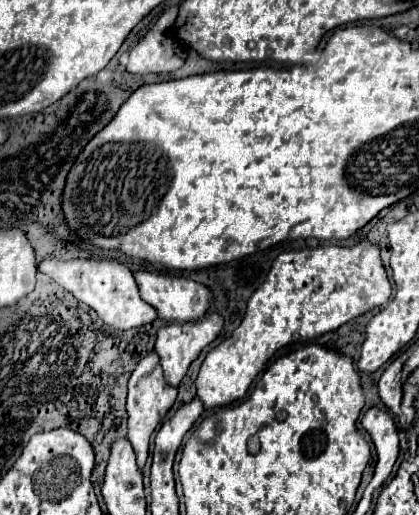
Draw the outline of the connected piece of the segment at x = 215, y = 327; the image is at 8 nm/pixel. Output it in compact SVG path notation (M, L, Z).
M210 314L204 316L198 322L184 322L184 324L172 324L172 326L162 326L158 330L158 340L156 340L156 354L160 356L160 364L164 370L164 378L170 386L178 386L182 382L182 378L186 376L188 366L198 358L198 354L204 350L204 346L212 344L216 340L216 336L220 334L224 326L222 316L218 314Z

